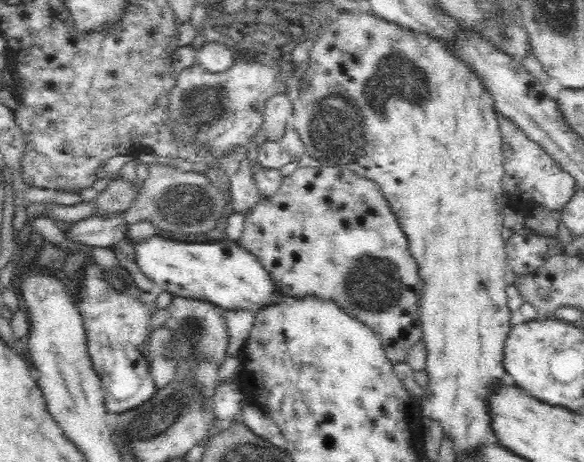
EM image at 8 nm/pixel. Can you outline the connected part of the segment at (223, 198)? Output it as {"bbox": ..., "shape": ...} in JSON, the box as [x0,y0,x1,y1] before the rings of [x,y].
{"bbox":[125,162,231,234],"shape":[[[149,162],[147,178],[139,195],[125,212],[127,223],[149,219],[159,229],[176,234],[207,234],[231,210],[231,194],[209,179],[204,172],[183,170],[175,164]]]}

